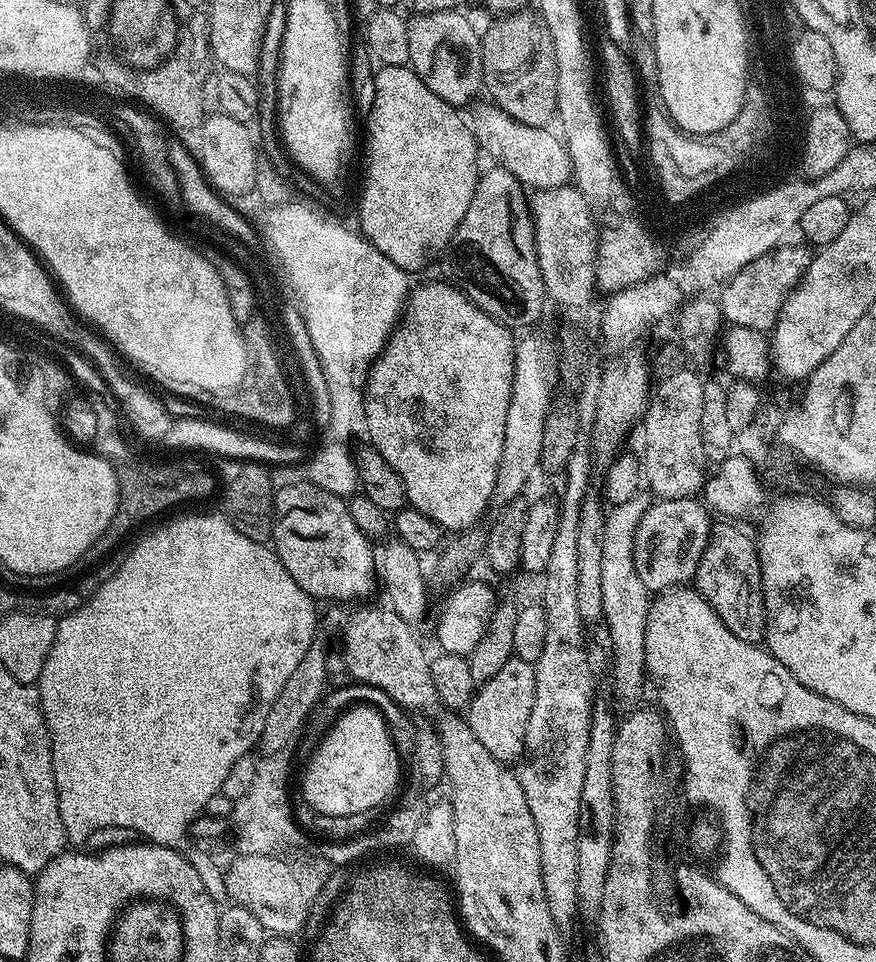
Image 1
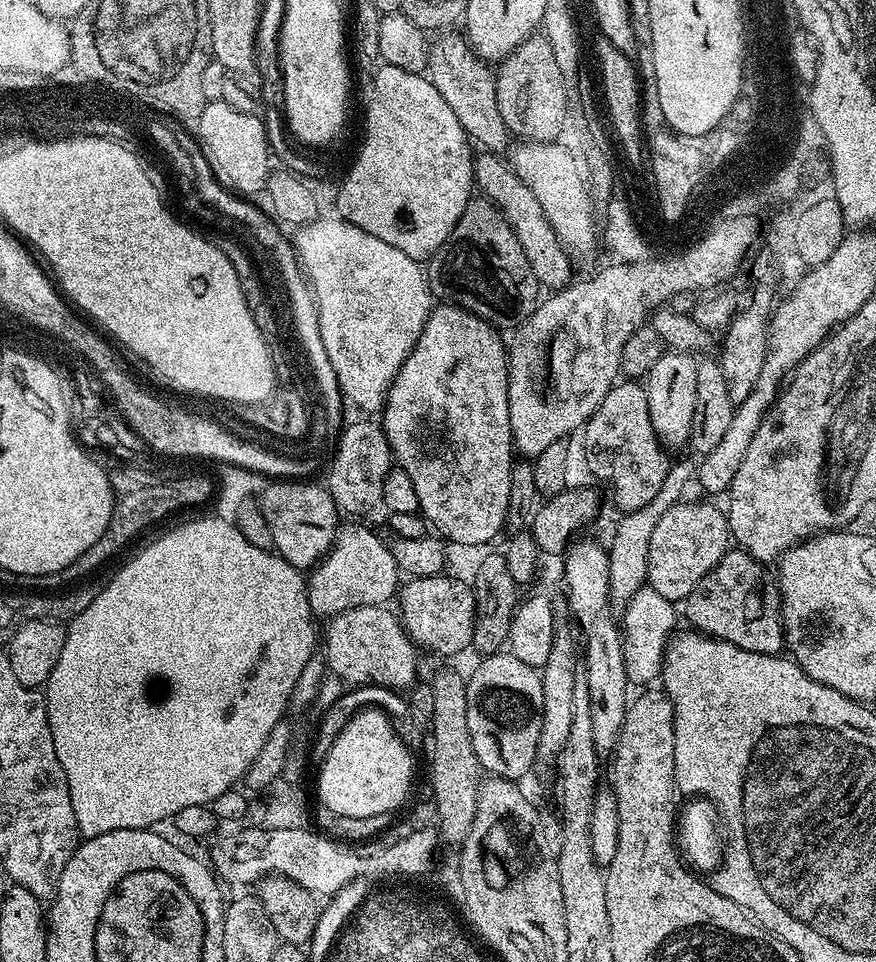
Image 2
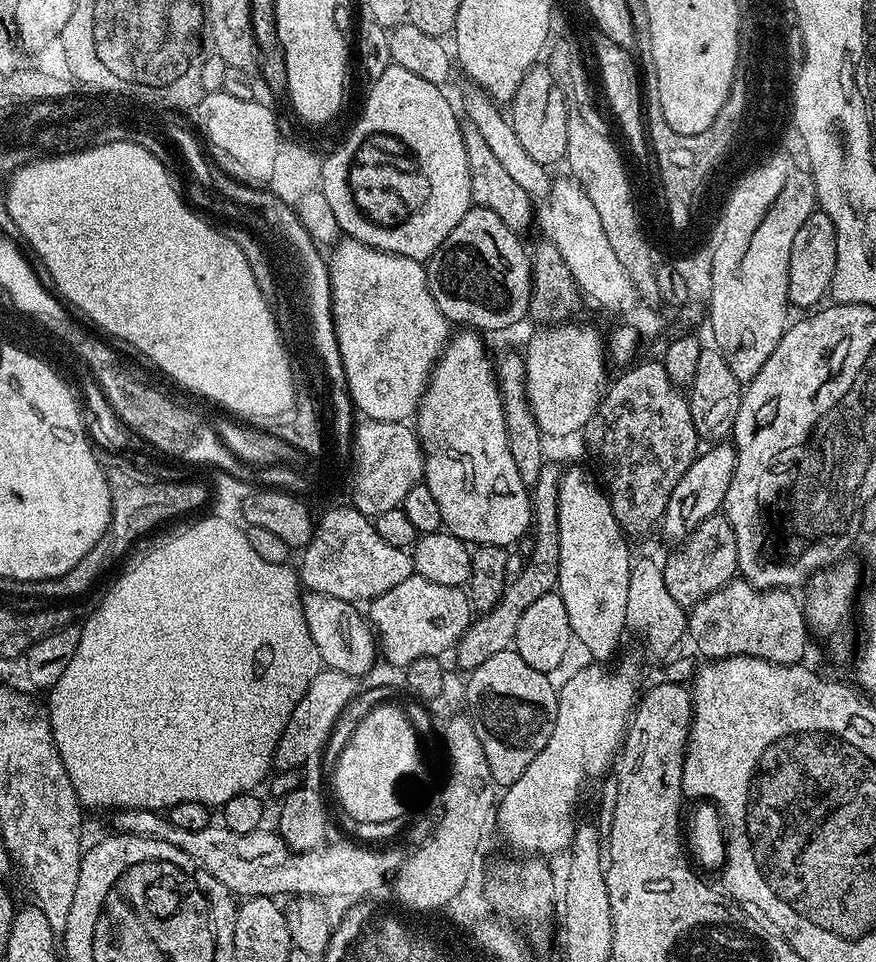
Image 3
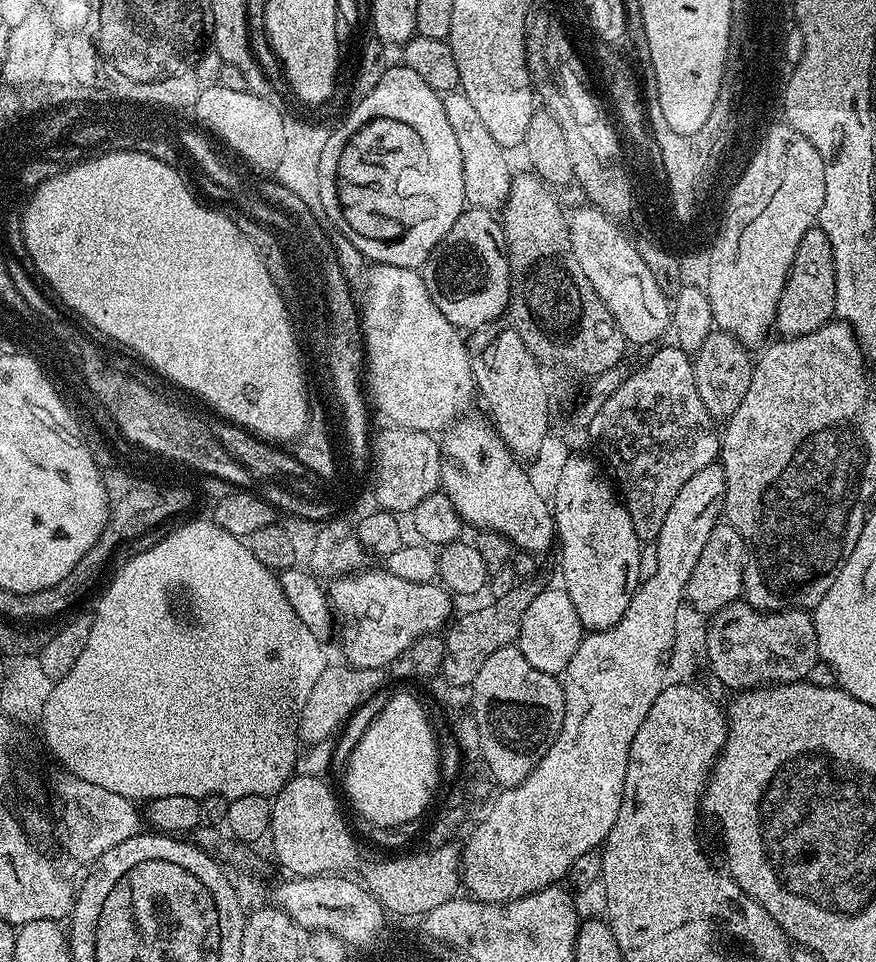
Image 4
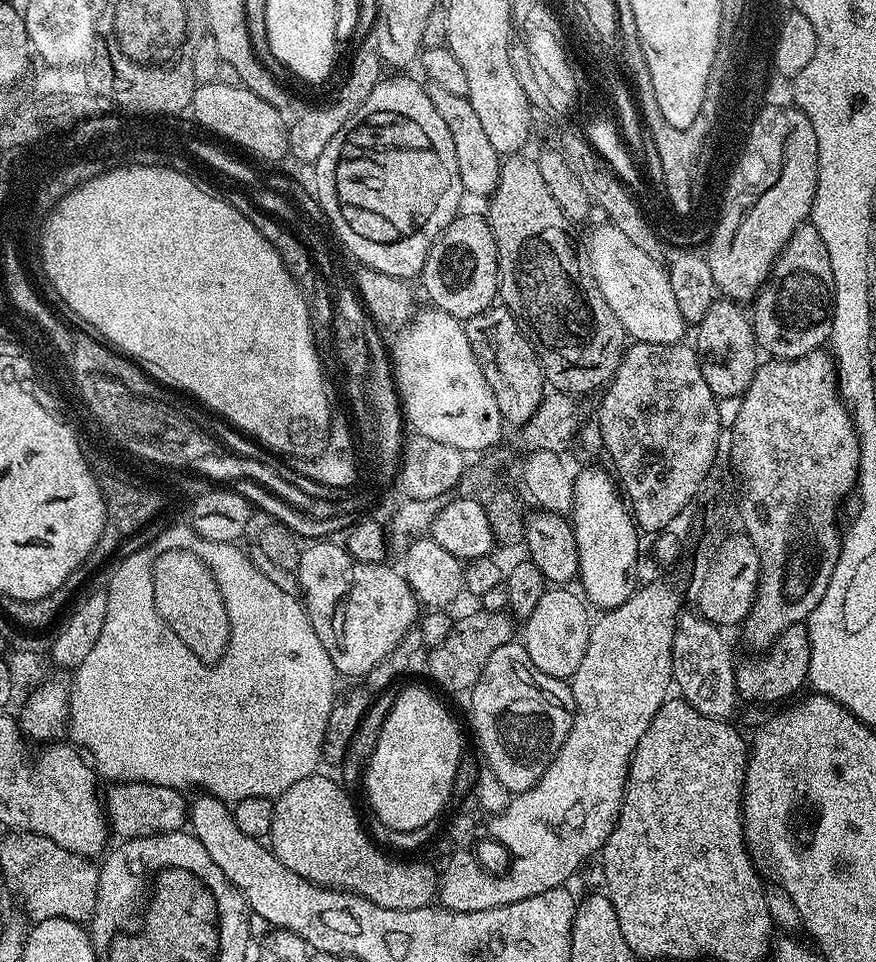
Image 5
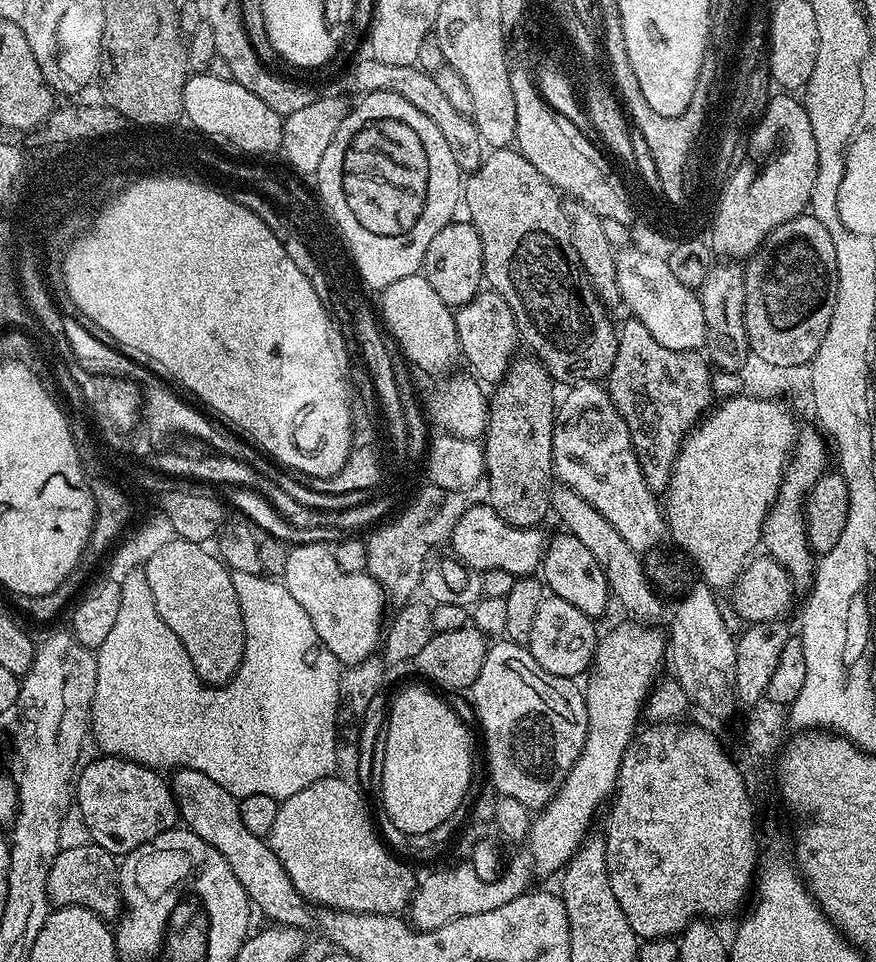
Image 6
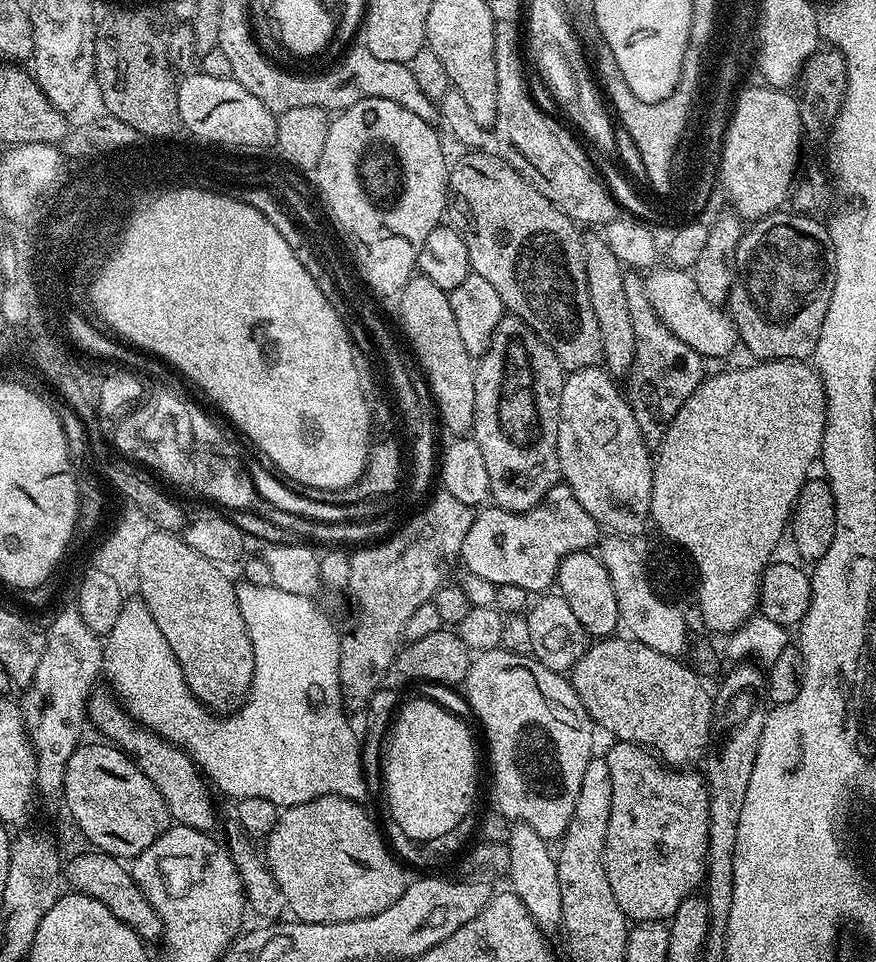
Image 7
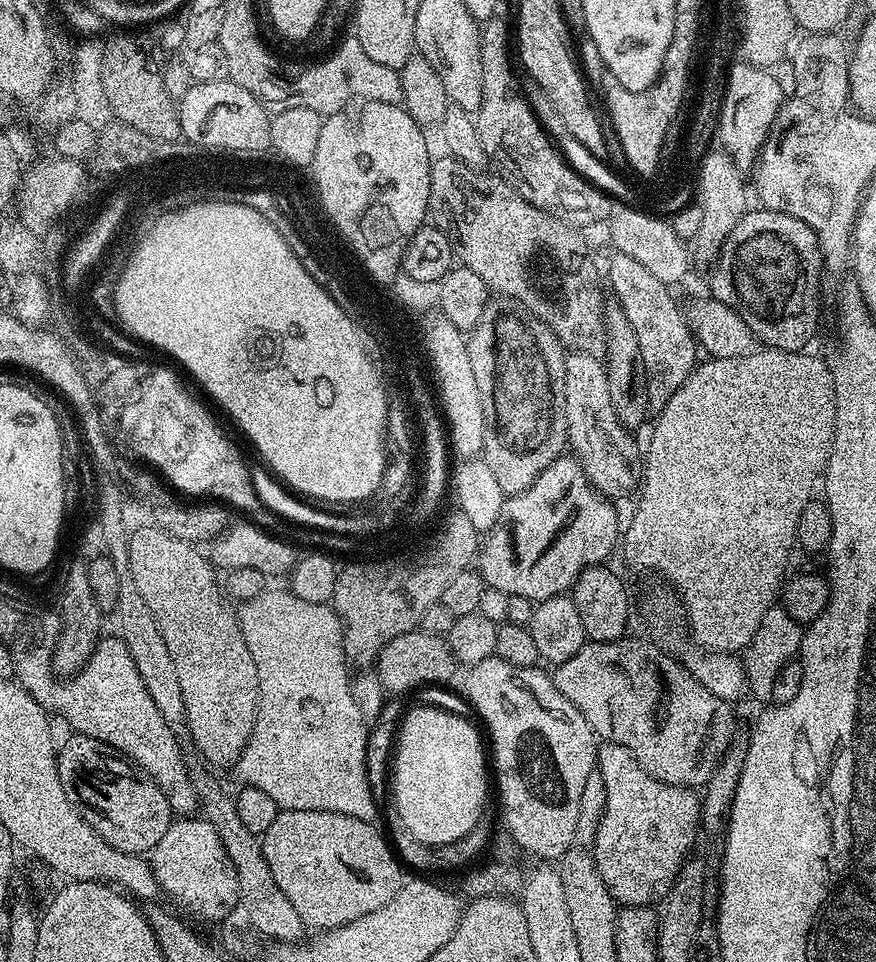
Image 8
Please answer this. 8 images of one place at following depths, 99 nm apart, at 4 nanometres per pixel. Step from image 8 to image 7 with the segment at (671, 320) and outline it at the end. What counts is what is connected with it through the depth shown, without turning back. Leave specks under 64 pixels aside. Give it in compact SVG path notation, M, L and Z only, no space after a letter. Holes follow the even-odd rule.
M632 274L625 275L624 285L630 302L630 322L634 328L634 358L632 369L628 372L626 383L626 397L630 410L633 411L634 419L638 422L638 429L642 438L649 446L659 445L663 440L668 425L678 414L678 410L690 399L700 388L706 379L704 372L705 361L686 342L678 339L668 327L660 323L658 314L648 305L648 298L644 295L644 286L639 279L635 280Z

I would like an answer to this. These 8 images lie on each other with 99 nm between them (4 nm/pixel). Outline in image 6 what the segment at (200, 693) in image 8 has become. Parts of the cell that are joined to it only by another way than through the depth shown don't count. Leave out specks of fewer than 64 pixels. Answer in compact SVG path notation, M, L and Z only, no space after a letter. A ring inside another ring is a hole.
M169 544L152 559L148 580L152 606L182 642L200 679L209 686L223 686L235 676L244 657L244 619L234 590L233 573L218 555L210 554L206 549L199 544Z

